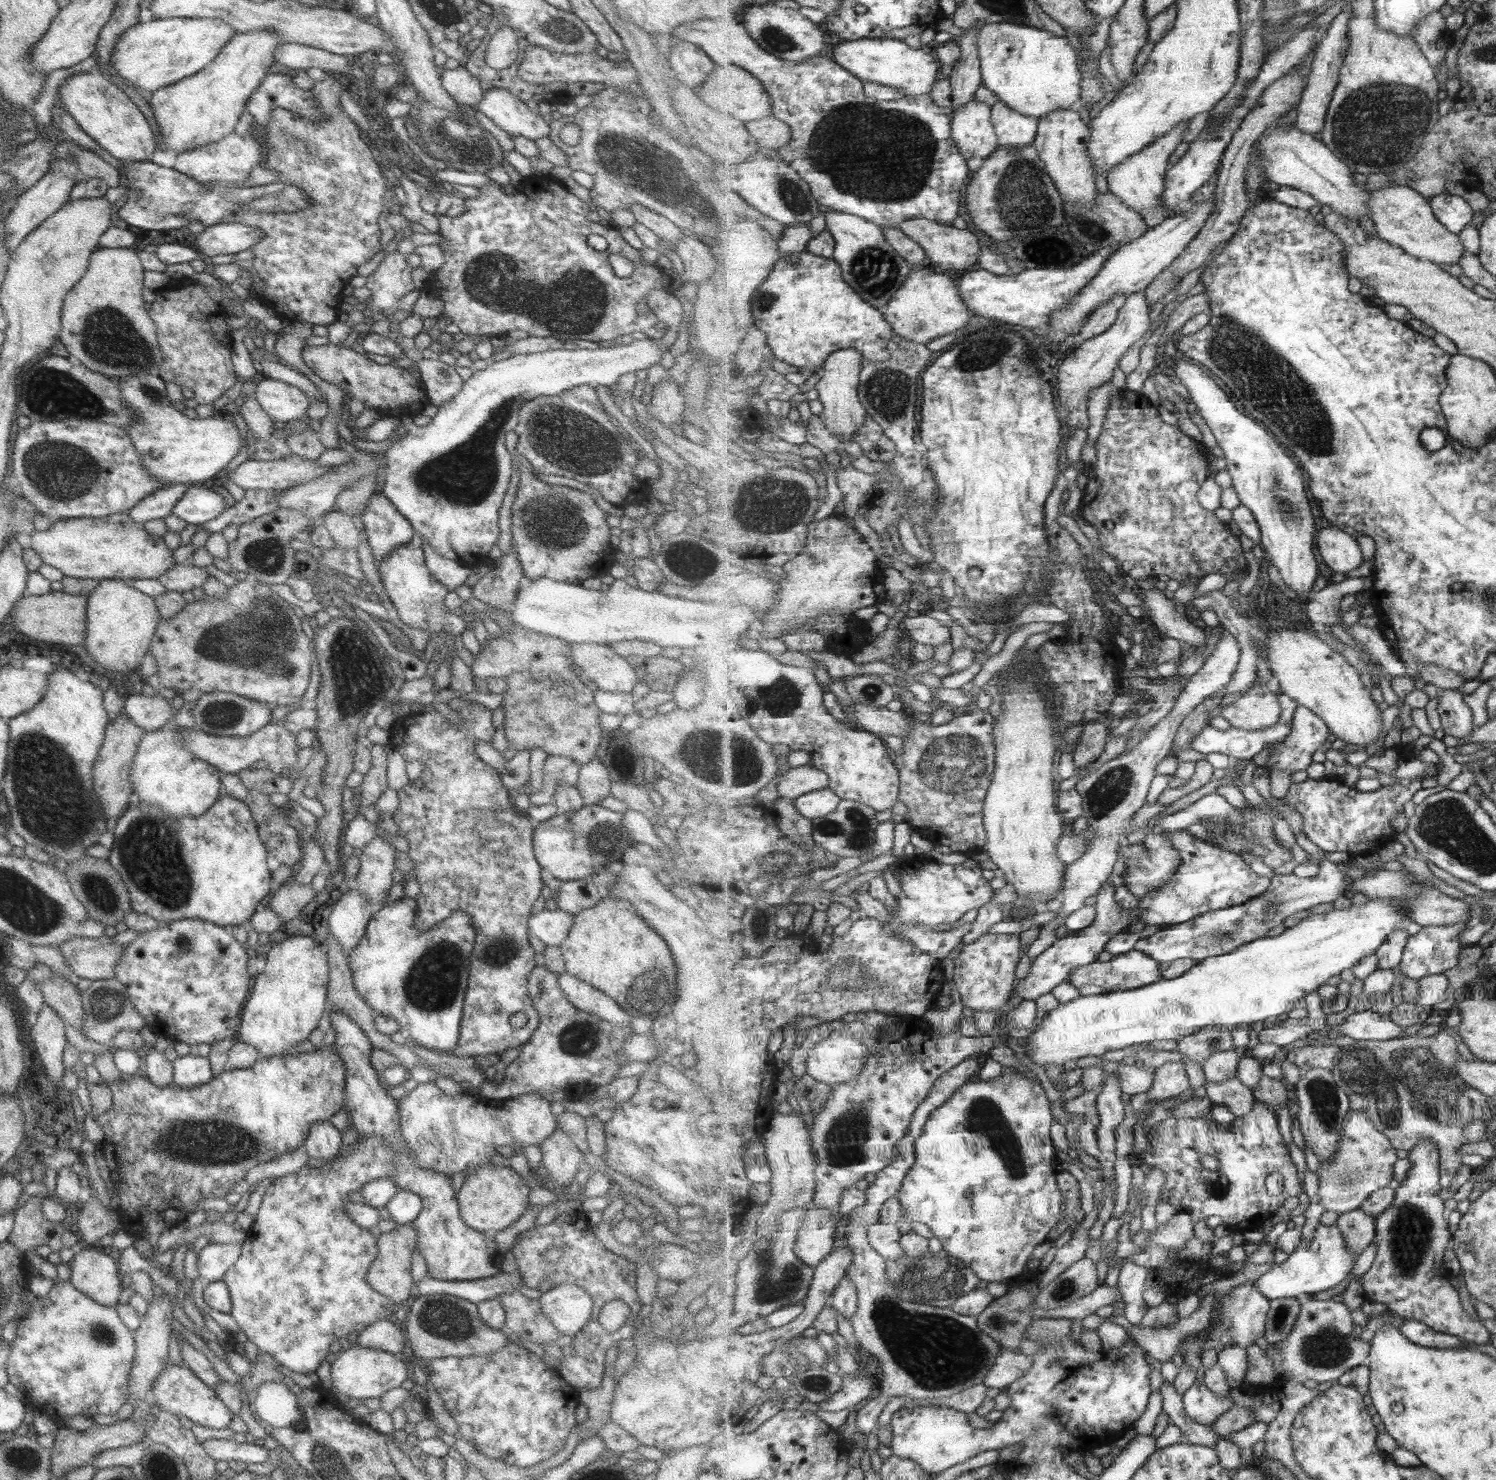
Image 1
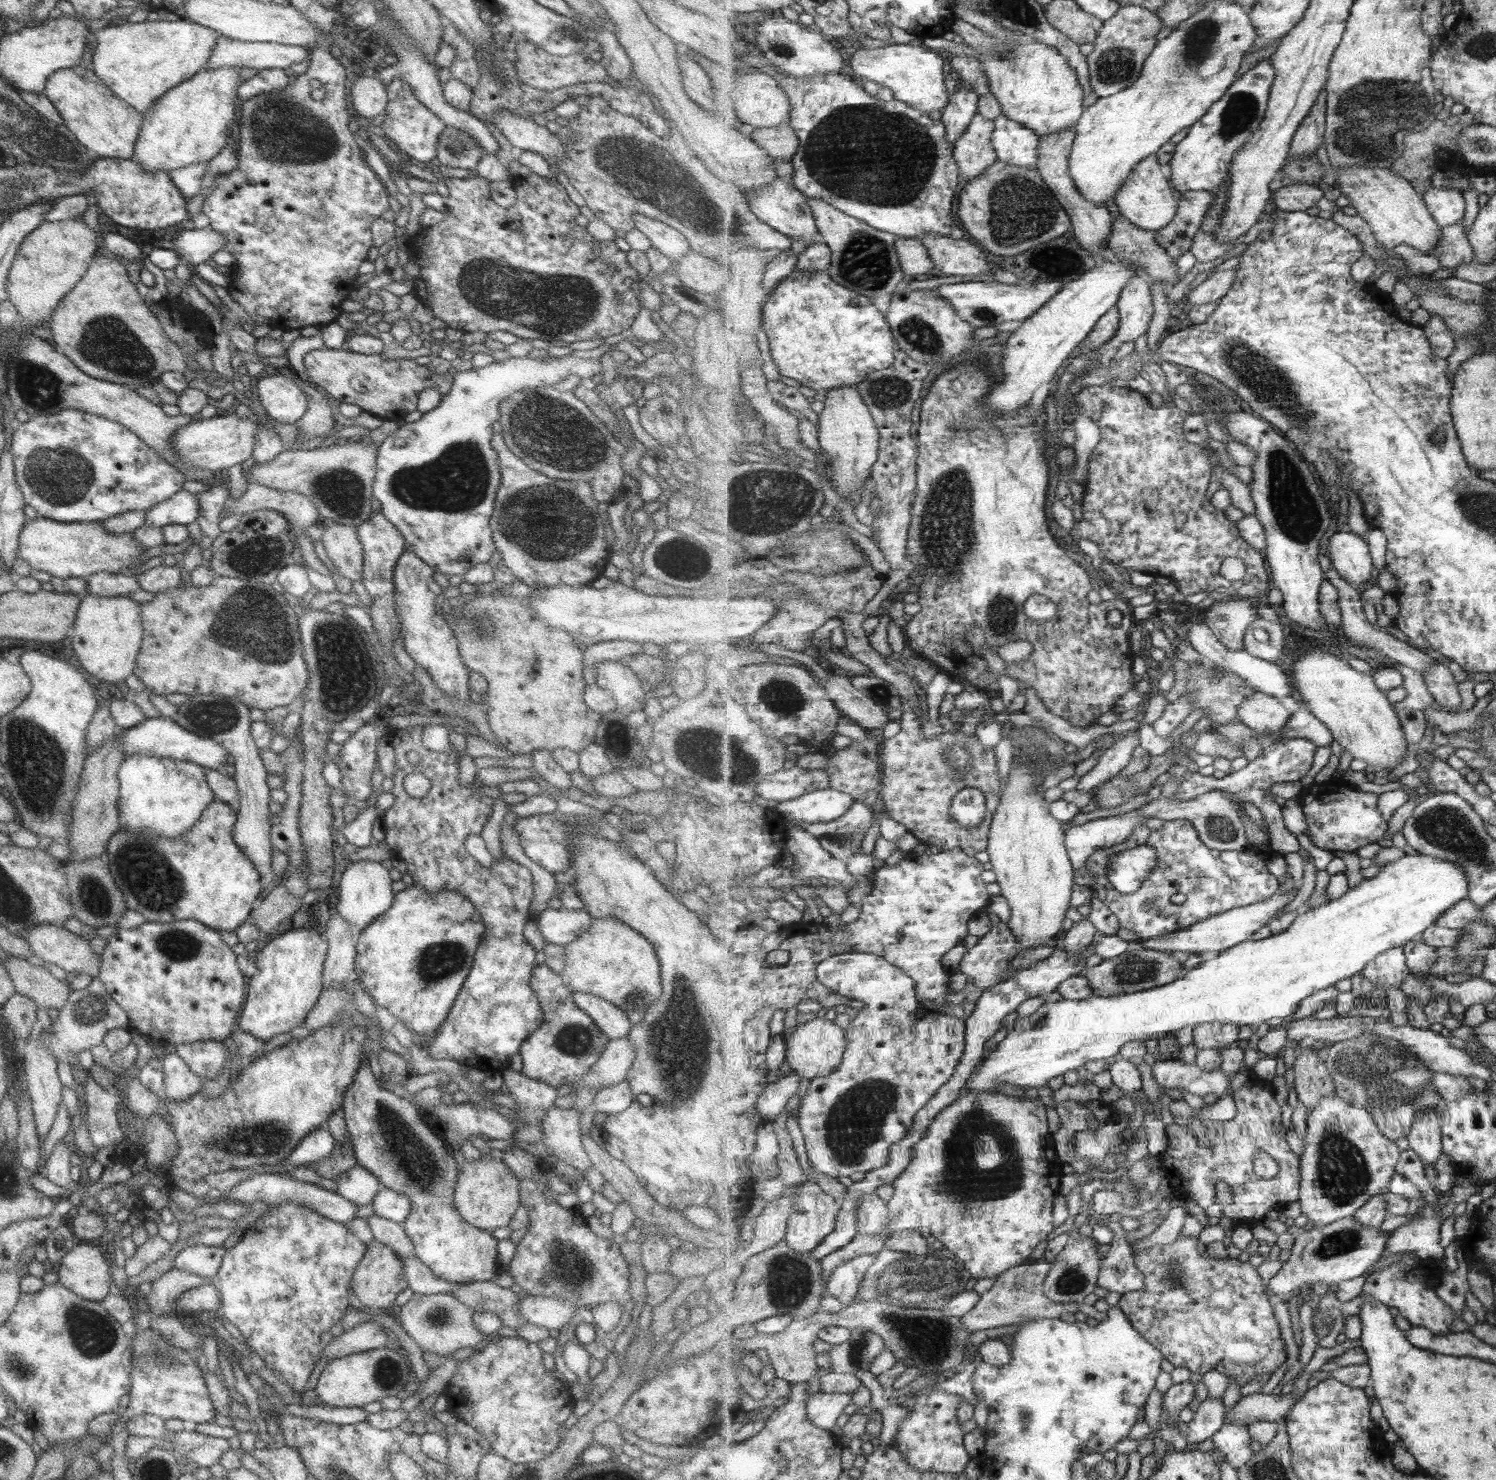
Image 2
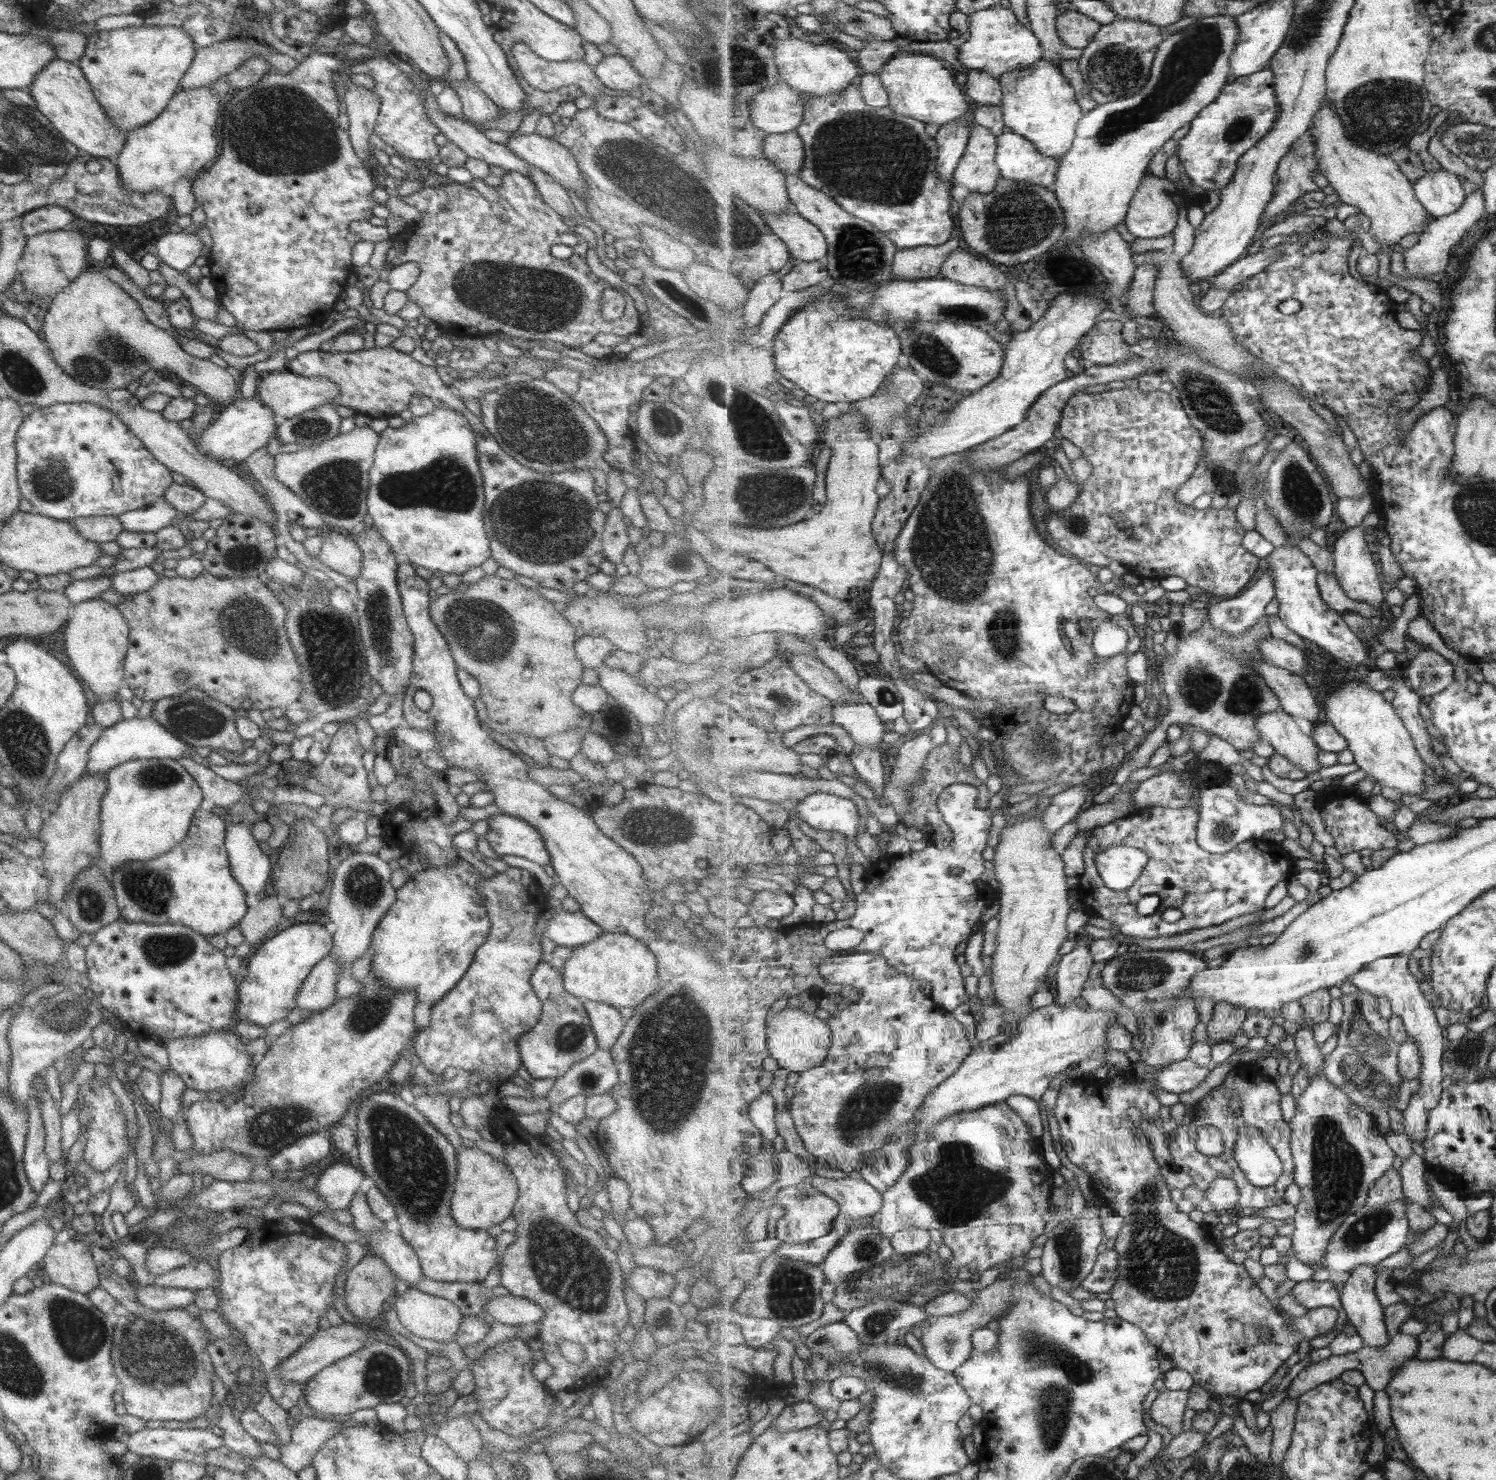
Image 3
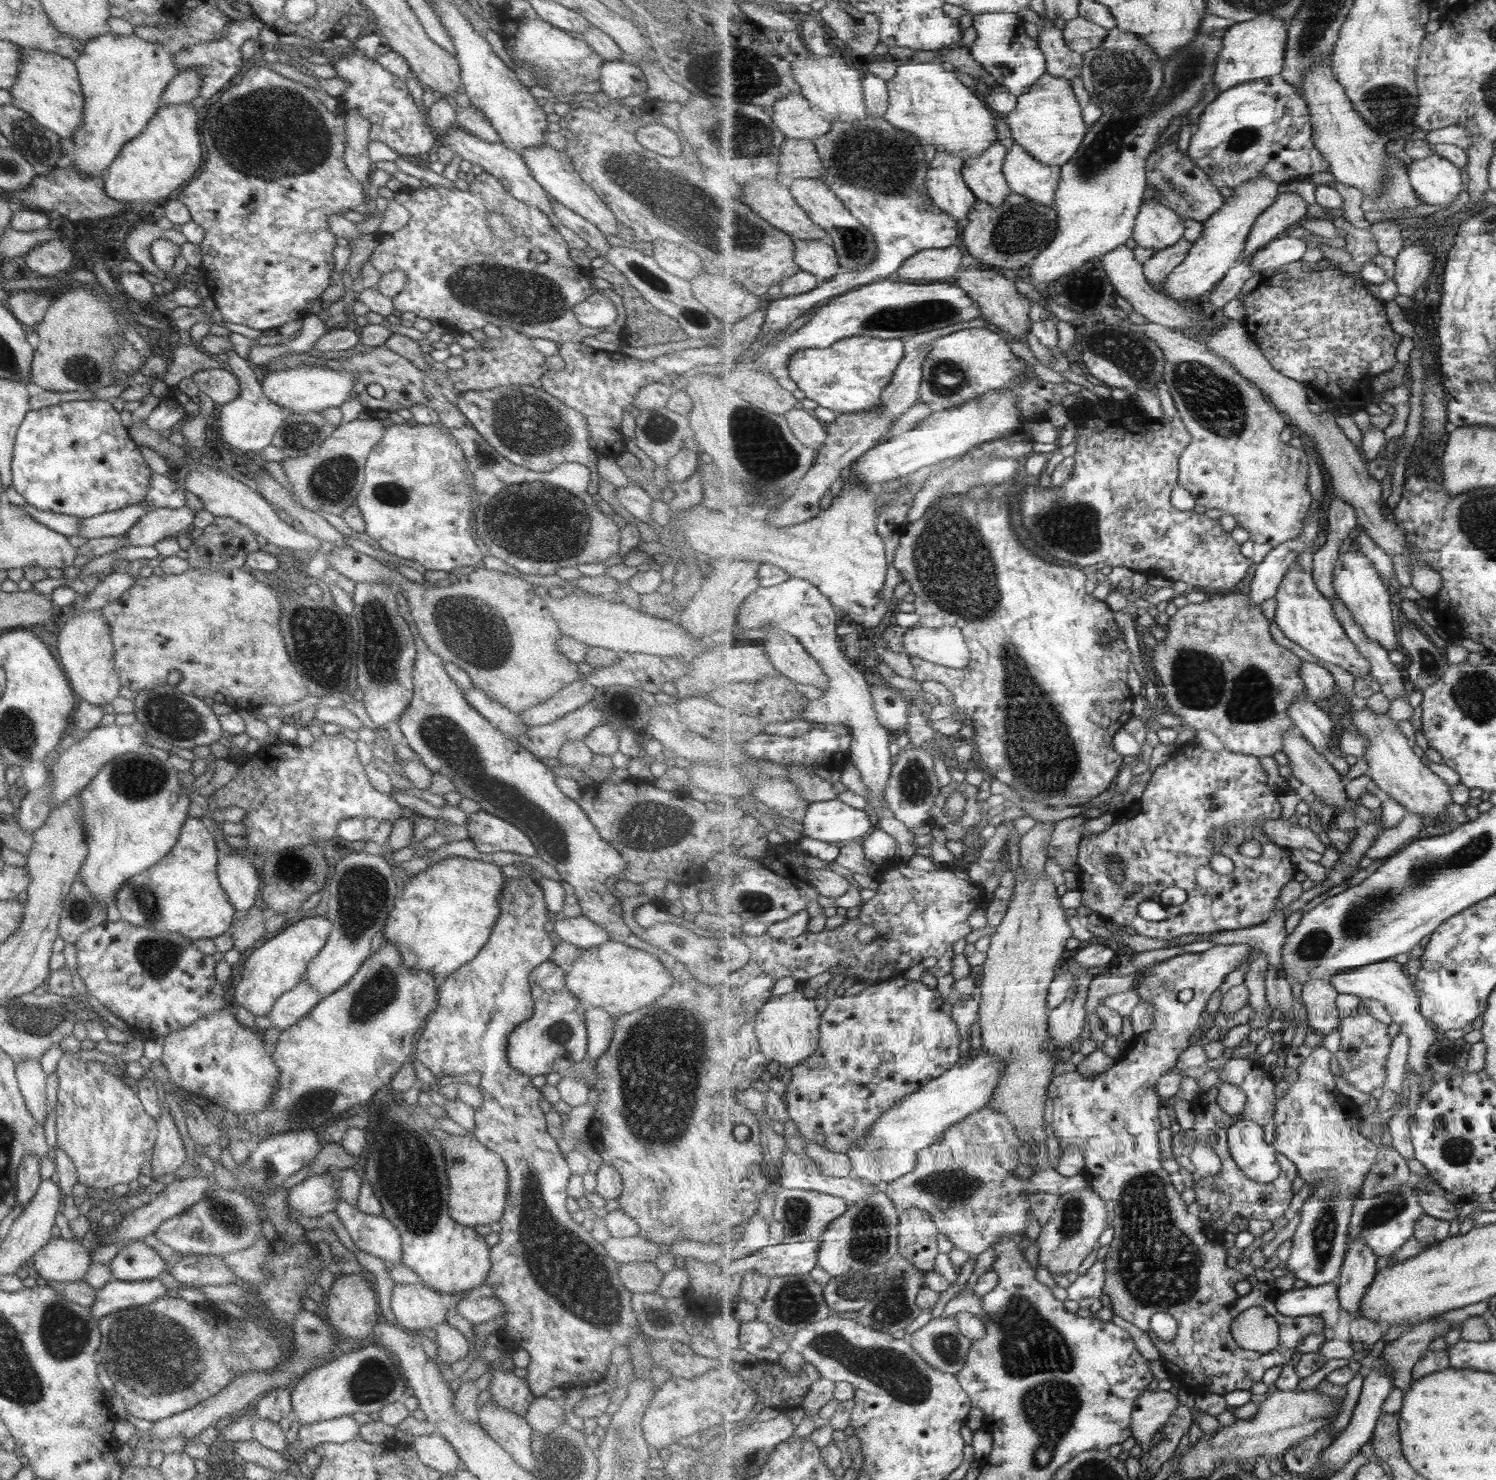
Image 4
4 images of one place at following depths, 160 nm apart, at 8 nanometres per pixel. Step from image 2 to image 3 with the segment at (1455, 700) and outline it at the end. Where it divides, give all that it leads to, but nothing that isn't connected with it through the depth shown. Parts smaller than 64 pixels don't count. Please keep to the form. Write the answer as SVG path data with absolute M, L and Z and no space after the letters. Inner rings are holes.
M1422 647L1407 667L1407 680L1421 696L1445 692L1455 682L1455 668L1433 648Z

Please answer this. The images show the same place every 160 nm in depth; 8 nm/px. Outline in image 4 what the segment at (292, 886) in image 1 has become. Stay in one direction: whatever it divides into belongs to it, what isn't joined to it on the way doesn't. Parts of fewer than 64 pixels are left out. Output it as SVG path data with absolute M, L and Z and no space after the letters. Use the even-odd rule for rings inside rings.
M254 904L244 913L236 915L231 924L234 928L230 934L233 941L232 948L241 953L255 940L261 938L266 932L263 927L264 917L263 908L259 904Z

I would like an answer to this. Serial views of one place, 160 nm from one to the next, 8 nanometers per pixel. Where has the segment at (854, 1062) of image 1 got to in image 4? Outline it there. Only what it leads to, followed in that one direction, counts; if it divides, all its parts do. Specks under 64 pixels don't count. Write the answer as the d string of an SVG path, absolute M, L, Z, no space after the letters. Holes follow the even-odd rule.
M795 990L783 996L772 996L758 1014L755 1032L762 1051L770 1060L782 1064L784 1070L791 1070L818 1052L821 1027L822 1013L817 1010L815 999L809 1000L801 990Z

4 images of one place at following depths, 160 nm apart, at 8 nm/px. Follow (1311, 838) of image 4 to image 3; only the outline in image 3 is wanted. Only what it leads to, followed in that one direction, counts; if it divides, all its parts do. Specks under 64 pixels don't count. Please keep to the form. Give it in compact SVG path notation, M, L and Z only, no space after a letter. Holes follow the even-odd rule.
M1221 785L1207 788L1201 792L1200 816L1198 822L1198 843L1207 851L1214 854L1231 853L1235 847L1249 840L1261 840L1267 830L1281 830L1283 816L1273 805L1255 805L1248 803L1246 798L1237 794L1235 788Z

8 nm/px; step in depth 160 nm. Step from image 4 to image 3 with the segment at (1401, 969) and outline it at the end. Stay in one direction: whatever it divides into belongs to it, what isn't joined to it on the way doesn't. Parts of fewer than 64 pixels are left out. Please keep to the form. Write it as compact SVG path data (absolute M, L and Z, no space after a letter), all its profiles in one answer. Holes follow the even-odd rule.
M1408 955L1388 956L1379 960L1374 960L1373 963L1367 965L1361 972L1358 972L1349 980L1355 987L1361 990L1366 990L1375 997L1384 997L1389 1000L1392 1005L1393 1014L1404 1018L1407 1032L1411 1035L1420 1046L1422 1058L1422 1071L1419 1076L1420 1088L1413 1095L1413 1098L1408 1102L1408 1105L1402 1111L1404 1119L1405 1133L1410 1140L1419 1142L1423 1145L1426 1139L1426 1130L1428 1129L1429 1113L1432 1108L1435 1108L1442 1099L1443 1078L1447 1077L1443 1074L1443 1060L1445 1052L1443 1052L1443 1044L1445 1036L1443 1036L1443 1027L1437 1022L1437 1016L1431 1007L1431 1002L1427 1000L1427 996L1421 992L1419 980L1416 980L1409 973L1409 958Z

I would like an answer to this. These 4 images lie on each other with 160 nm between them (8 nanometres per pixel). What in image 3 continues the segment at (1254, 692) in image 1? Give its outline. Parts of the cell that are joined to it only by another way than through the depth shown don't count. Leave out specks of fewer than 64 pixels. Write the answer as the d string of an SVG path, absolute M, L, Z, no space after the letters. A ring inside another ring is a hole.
M1282 708L1259 717L1258 728L1262 737L1268 741L1281 756L1287 756L1295 766L1309 772L1317 772L1321 767L1317 743L1307 736L1295 722L1291 714Z

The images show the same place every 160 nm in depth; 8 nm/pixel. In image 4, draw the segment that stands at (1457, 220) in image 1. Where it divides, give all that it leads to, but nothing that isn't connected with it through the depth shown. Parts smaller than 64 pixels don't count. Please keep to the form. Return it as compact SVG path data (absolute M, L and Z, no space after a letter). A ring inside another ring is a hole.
M1437 153L1425 160L1414 160L1408 171L1420 200L1431 206L1451 204L1465 189L1461 168Z

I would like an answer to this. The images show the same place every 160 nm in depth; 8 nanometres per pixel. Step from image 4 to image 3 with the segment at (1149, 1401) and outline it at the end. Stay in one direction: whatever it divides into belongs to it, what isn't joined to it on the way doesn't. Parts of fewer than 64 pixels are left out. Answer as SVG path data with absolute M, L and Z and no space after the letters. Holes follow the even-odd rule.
M1166 1390L1159 1394L1150 1407L1150 1418L1176 1436L1183 1432L1183 1414L1188 1408L1190 1391Z

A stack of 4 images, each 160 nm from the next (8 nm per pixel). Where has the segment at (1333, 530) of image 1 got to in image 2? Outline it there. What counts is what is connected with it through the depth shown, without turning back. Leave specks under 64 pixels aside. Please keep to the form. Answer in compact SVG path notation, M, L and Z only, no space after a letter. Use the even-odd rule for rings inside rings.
M1345 528L1338 529L1329 539L1331 565L1349 582L1371 582L1373 558L1363 537Z

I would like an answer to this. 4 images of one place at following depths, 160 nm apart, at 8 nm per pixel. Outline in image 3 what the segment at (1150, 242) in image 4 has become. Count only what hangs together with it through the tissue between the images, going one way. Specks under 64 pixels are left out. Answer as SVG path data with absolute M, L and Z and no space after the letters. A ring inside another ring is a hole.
M1146 174L1138 188L1125 224L1129 232L1138 238L1163 238L1171 236L1177 228L1178 206L1171 198L1175 183L1166 177Z

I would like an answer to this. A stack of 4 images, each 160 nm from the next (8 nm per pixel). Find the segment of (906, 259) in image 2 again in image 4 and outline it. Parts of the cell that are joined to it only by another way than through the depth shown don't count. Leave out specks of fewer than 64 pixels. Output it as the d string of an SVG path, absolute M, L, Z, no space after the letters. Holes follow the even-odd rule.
M957 246L923 250L911 256L899 268L898 275L907 280L907 283L956 283L957 272L962 269L961 262L965 254L966 250Z

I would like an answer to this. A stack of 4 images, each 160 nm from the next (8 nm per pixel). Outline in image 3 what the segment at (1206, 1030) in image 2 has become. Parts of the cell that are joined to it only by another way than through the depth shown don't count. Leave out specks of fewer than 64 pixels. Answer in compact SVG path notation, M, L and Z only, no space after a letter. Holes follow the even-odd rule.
M1229 1003L1215 1004L1212 1018L1207 1025L1209 1041L1213 1044L1233 1042L1233 1038L1240 1033L1248 1017L1247 1010L1248 1008L1235 1007Z

